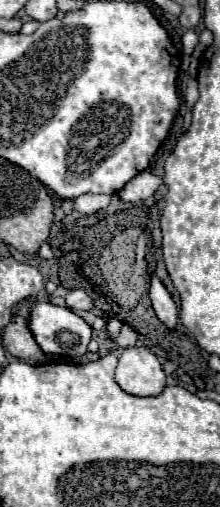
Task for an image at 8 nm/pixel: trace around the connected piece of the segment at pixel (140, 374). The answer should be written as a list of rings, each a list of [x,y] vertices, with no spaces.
[[[146,347],[124,349],[114,379],[122,391],[138,397],[160,395],[166,385],[166,375],[158,357]]]

